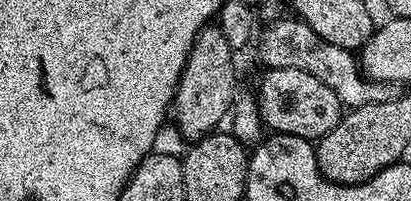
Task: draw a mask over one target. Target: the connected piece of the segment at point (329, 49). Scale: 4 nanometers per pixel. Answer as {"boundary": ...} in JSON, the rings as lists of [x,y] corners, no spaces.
{"boundary":[[[290,17],[269,26],[261,37],[259,55],[266,68],[278,69],[279,67],[298,68],[315,79],[322,80],[331,87],[346,108],[367,106],[375,101],[392,101],[395,96],[394,86],[383,81],[372,81],[365,77],[361,71],[360,62],[348,49],[327,43],[319,38],[315,31],[303,23],[300,18]]]}

